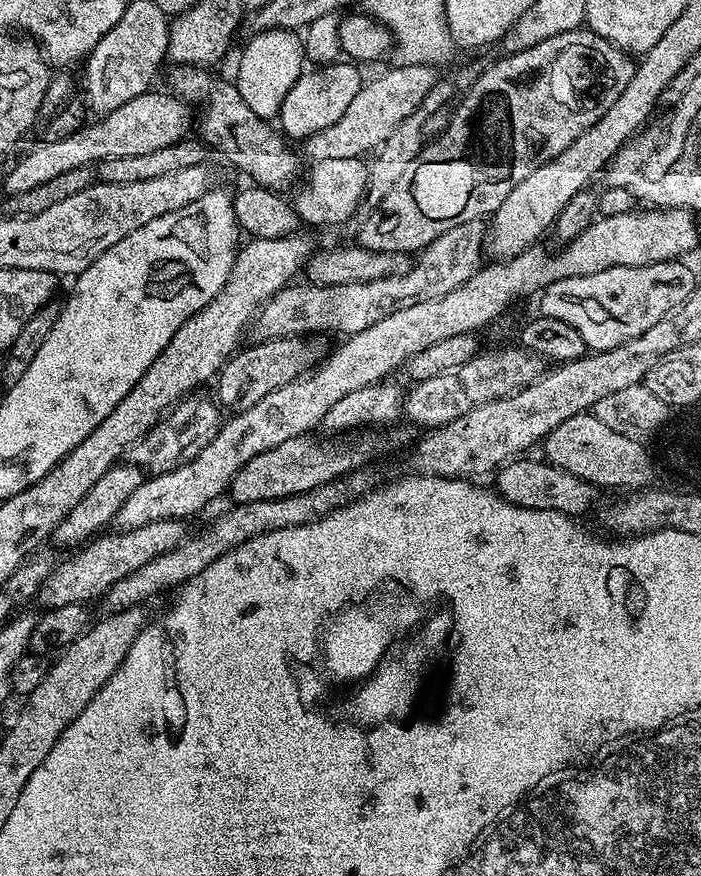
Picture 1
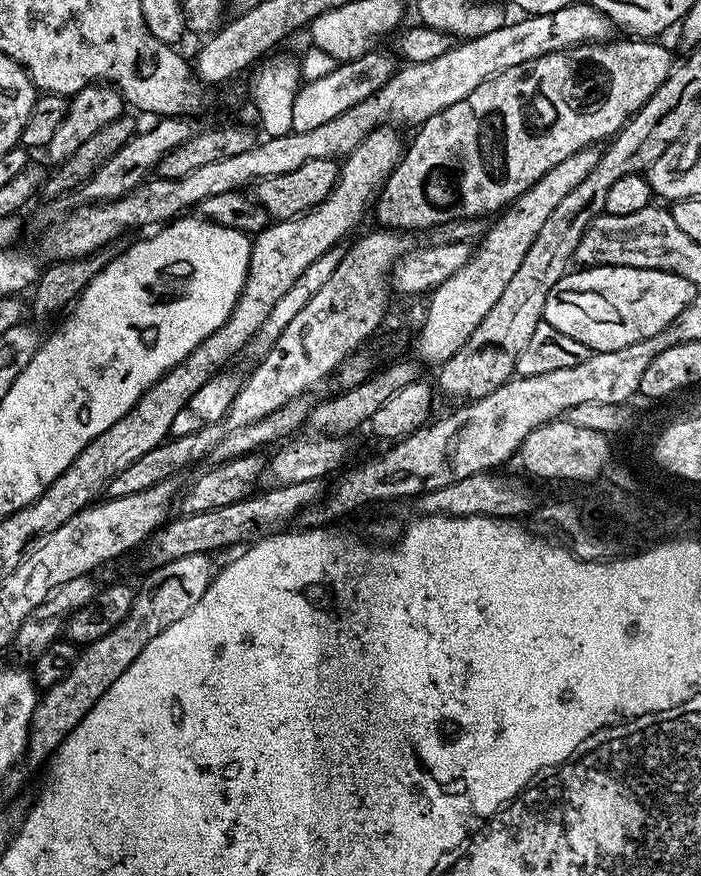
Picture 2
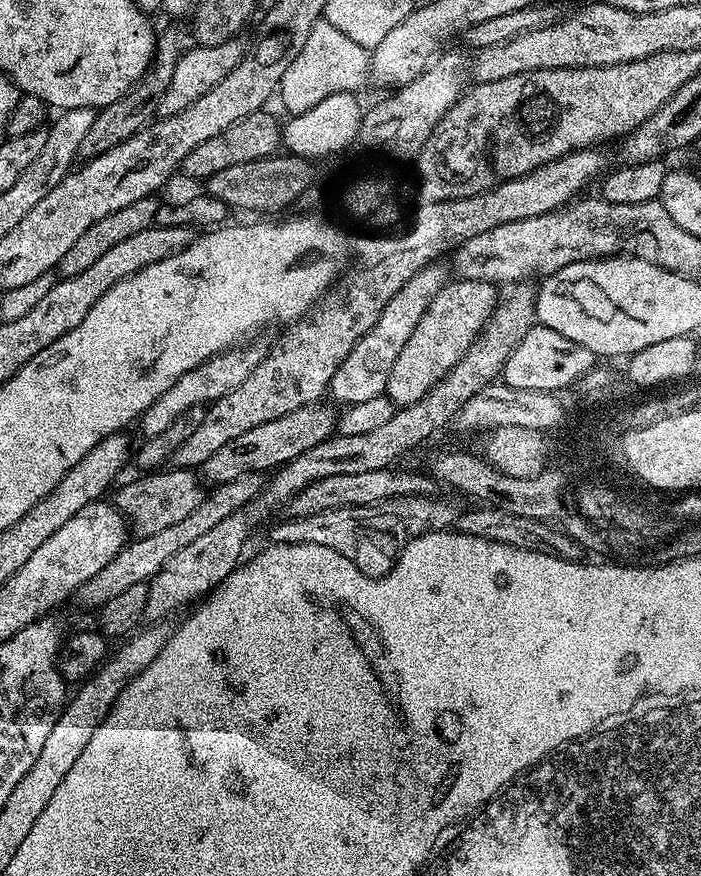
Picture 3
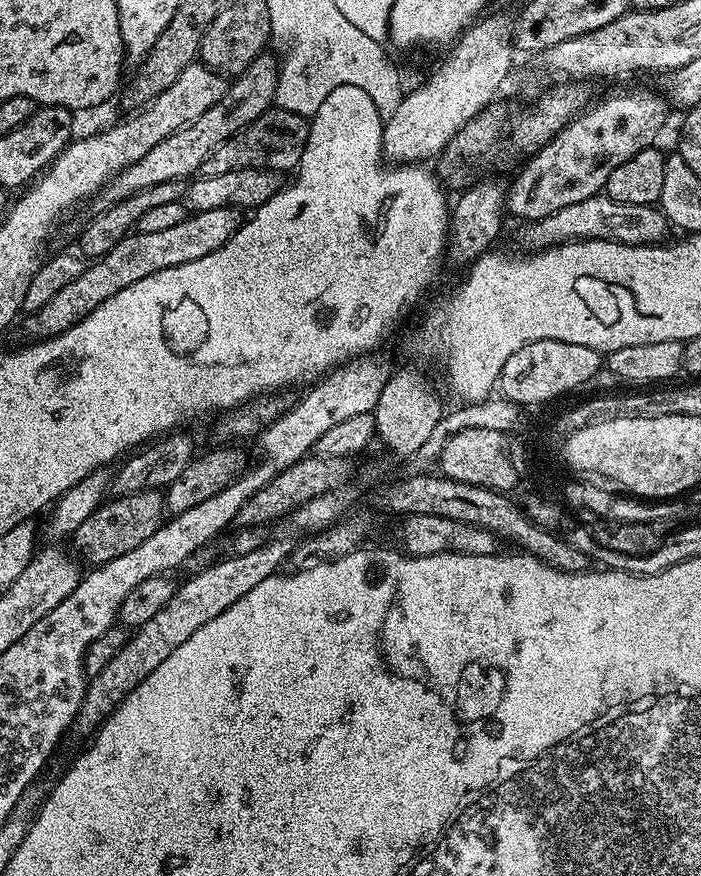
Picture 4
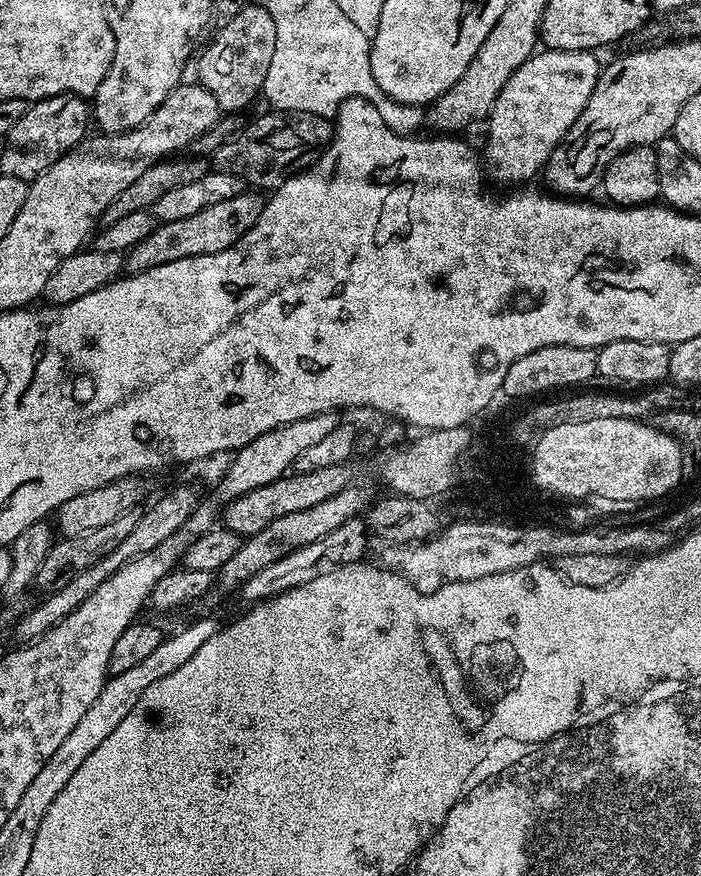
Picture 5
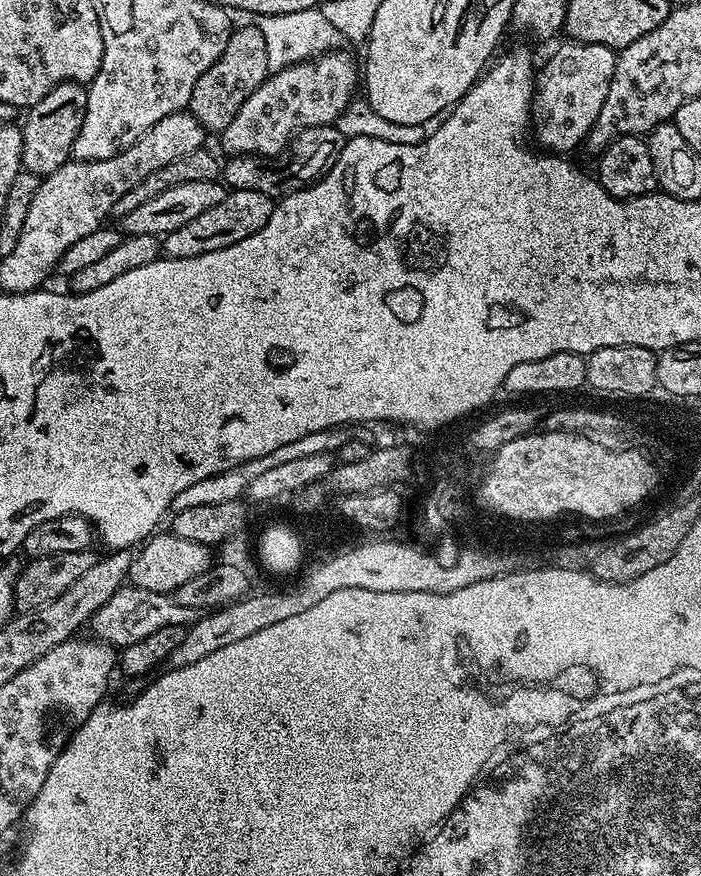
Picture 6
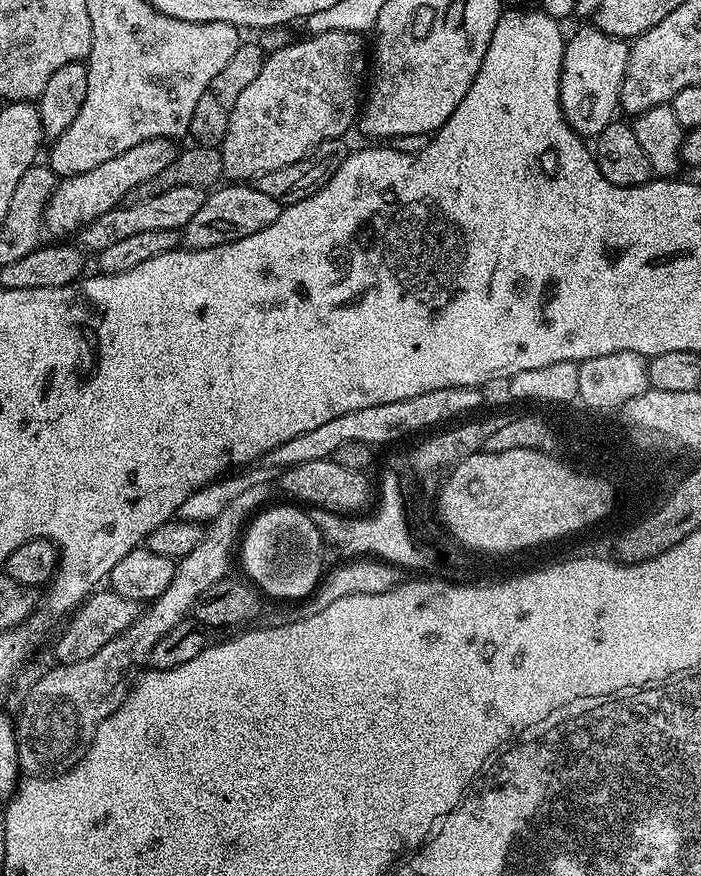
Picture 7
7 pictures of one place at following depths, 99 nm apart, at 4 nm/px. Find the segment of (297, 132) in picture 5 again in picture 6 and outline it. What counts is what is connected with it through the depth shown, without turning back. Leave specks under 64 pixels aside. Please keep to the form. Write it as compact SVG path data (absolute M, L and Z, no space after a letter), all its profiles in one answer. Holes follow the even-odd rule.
M330 124L303 129L295 137L294 148L296 144L296 152L304 164L276 164L280 162L263 156L228 156L222 164L223 183L232 190L258 190L273 198L286 196L323 176L344 149L345 139L341 129Z

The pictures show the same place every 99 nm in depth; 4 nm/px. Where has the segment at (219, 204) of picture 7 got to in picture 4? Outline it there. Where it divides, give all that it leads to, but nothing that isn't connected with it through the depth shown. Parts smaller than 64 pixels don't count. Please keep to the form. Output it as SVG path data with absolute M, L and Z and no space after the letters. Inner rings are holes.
M223 208L222 210L202 210L193 212L178 226L170 226L167 230L142 234L133 231L124 236L110 254L99 257L93 266L85 270L70 286L58 290L42 310L31 313L24 324L24 332L28 338L37 341L46 340L49 336L57 336L70 326L82 322L86 314L98 310L106 298L114 298L118 290L126 290L126 286L134 286L134 282L142 282L142 278L150 278L150 274L158 274L158 270L170 270L174 266L186 266L186 262L198 262L198 258L206 258L206 254L214 254L226 242L230 242L233 234L240 229L242 212L239 208ZM241 216L241 217L240 217Z

